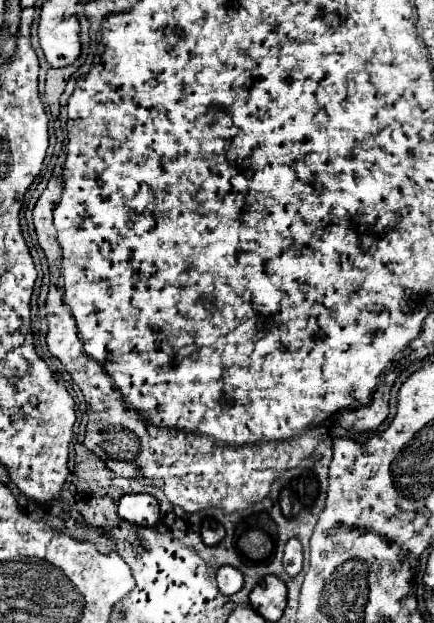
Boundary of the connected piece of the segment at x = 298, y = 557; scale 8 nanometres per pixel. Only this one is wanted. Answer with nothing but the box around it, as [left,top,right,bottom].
[283,538,303,576]

